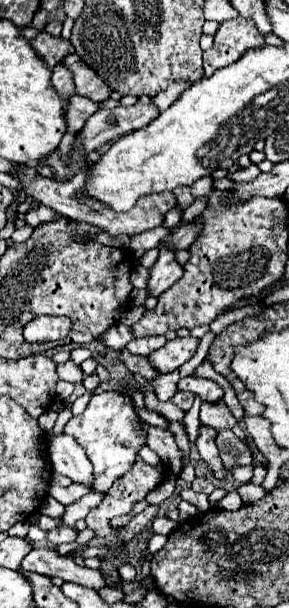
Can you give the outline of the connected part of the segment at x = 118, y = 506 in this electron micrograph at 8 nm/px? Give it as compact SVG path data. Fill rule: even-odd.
M135 458L131 472L115 480L113 488L105 494L99 506L87 514L85 518L87 528L95 530L97 536L107 536L109 532L113 532L113 528L109 526L109 520L115 516L127 514L133 508L133 504L143 500L155 486L159 486L167 478L167 474L169 470L163 462L157 466L151 466L141 458Z

